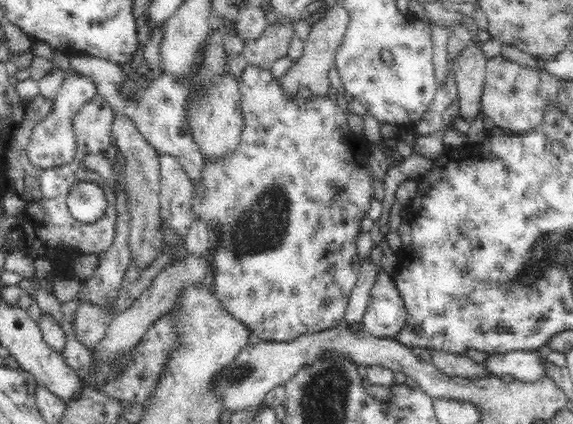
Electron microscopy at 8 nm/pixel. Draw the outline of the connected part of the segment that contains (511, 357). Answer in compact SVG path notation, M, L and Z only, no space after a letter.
M544 351L491 353L480 365L489 376L512 377L531 382L545 376L539 357L544 358Z

